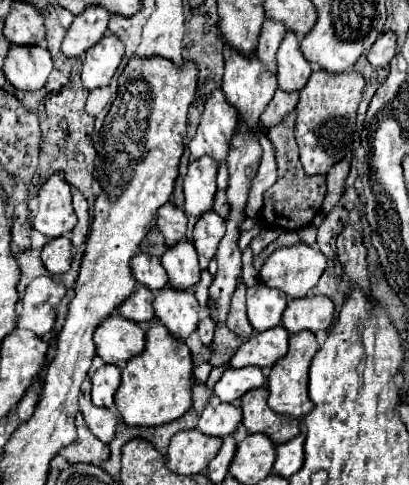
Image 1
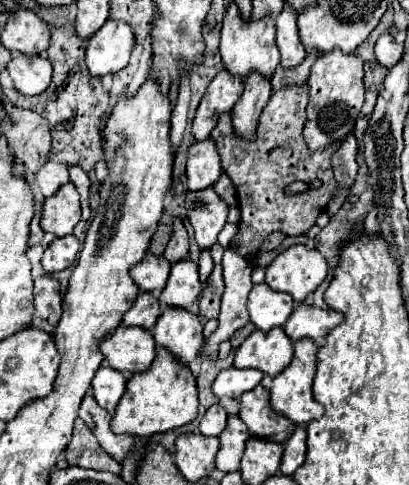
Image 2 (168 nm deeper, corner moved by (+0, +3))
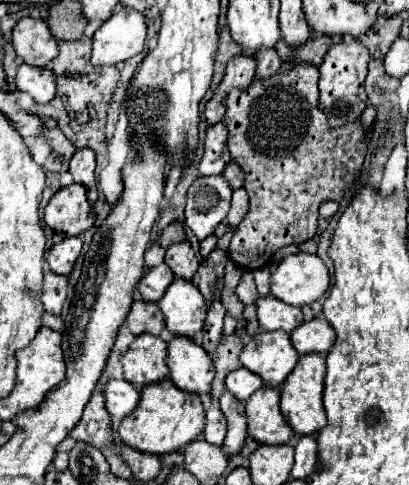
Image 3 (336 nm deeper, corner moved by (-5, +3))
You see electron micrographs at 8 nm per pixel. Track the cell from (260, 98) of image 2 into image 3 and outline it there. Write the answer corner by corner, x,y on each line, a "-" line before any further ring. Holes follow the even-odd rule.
262,48
254,54
254,58
258,62
258,68
256,68
256,78
258,80
274,76
274,72
278,72
278,68
282,66
282,60
278,58
276,48

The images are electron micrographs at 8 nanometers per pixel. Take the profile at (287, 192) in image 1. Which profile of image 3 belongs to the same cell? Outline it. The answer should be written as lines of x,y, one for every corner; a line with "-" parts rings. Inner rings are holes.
286,62
274,76
254,80
248,90
232,90
226,98
224,124
228,128
228,150
232,160
244,172
244,188
250,196
250,210
234,228
228,256
246,270
266,266
276,250
288,244
302,244
314,238
318,230
318,208
326,200
342,202
344,194
360,178
362,162
368,150
366,130
356,120
342,128
330,128
328,118
318,110
318,68
310,64

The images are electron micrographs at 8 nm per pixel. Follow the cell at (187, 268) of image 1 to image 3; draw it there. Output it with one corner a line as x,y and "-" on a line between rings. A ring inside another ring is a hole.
176,278
158,306
164,314
166,328
176,336
194,338
194,334
204,326
206,302
192,280

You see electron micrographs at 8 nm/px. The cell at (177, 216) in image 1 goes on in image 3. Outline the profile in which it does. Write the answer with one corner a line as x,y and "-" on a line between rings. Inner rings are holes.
184,240
184,242
172,244
166,250
166,264
172,268
174,276
180,276
180,278
190,280
196,274
198,266
200,266
200,260
196,258
190,242

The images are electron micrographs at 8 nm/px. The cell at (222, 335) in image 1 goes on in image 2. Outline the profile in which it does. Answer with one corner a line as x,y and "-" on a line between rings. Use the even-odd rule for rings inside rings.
215,264
211,276
207,278
207,286
199,298
199,314
203,318
217,318
219,316
219,304
221,304
221,296
223,296
223,268
221,264

